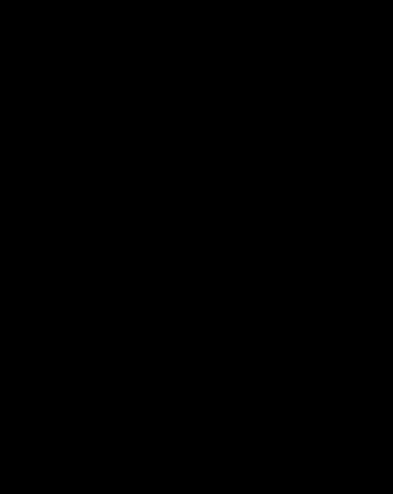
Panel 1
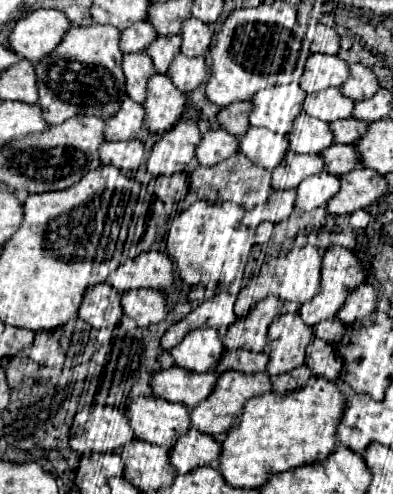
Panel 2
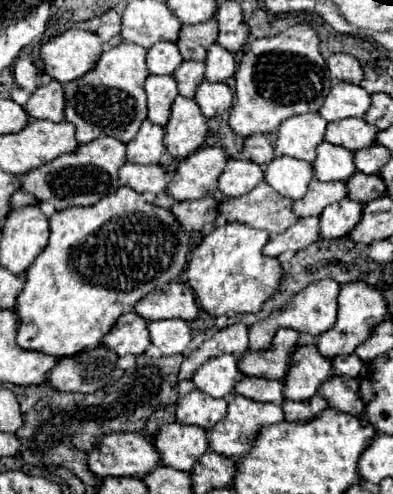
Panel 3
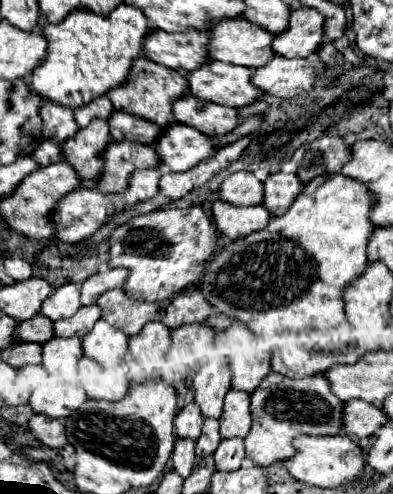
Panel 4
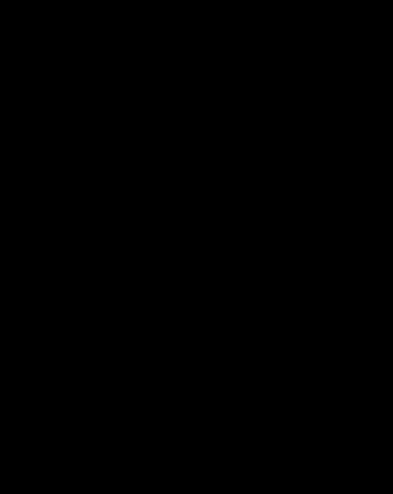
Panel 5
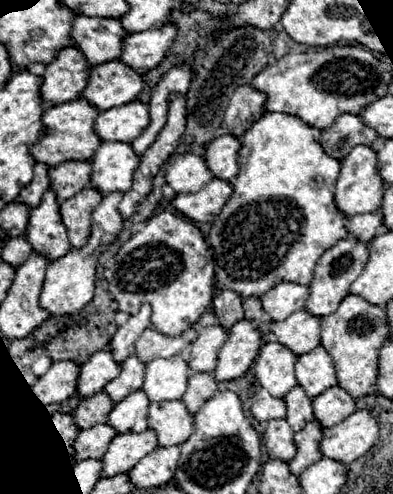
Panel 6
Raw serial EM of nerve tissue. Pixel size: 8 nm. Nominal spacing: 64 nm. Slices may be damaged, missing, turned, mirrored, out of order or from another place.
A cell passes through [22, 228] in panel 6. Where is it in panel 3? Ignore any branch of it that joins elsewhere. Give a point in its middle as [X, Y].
[342, 394]

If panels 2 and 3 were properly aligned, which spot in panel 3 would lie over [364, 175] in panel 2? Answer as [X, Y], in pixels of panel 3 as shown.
[380, 205]

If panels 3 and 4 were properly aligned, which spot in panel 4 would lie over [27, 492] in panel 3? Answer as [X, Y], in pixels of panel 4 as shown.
[392, 41]

